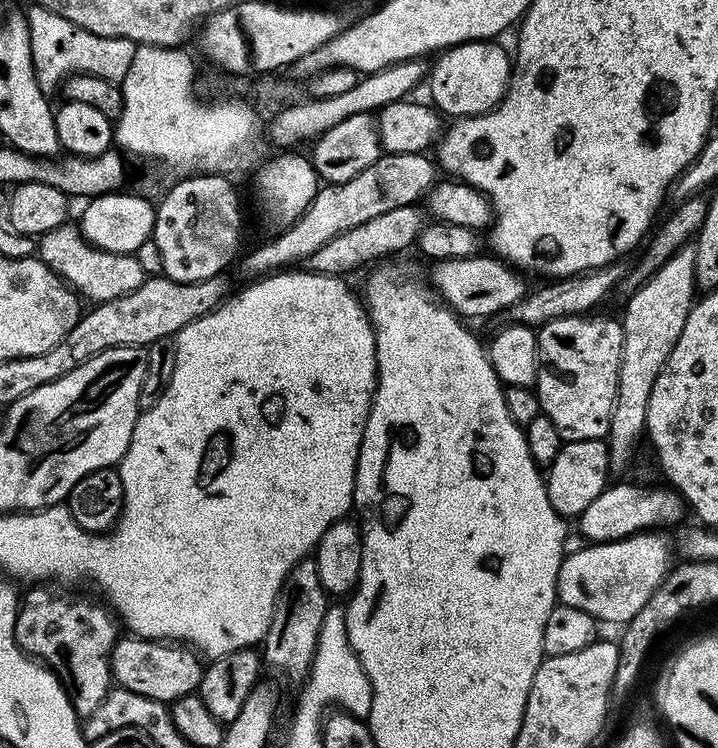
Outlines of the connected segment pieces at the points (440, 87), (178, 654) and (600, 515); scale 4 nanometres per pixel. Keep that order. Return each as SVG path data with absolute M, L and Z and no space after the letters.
M468 40L465 44L453 44L451 48L445 48L435 57L436 65L430 68L430 75L427 77L426 86L432 91L431 103L445 117L459 118L461 116L477 116L483 112L489 112L495 108L504 96L508 88L508 79L512 77L513 61L510 59L510 52L502 45L492 40Z
M135 634L127 635L126 638L117 639L110 657L112 678L121 688L161 702L171 702L193 695L199 689L201 657L191 647L179 642L141 640Z
M609 483L608 487L602 490L602 494L598 494L598 498L594 498L594 502L590 502L590 506L586 506L584 513L578 517L581 534L592 544L608 544L612 540L625 540L627 536L634 536L638 532L663 529L663 524L672 524L675 520L682 519L684 512L686 513L686 504L680 493L671 487L663 487L643 488L640 484Z

